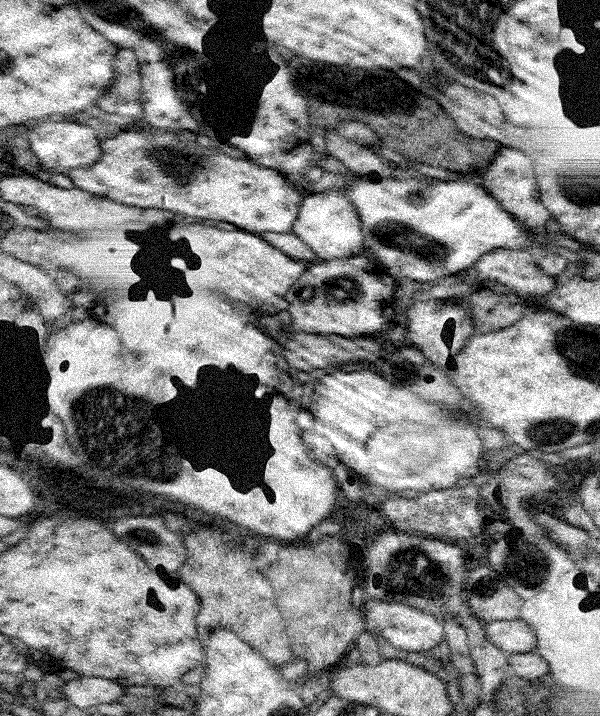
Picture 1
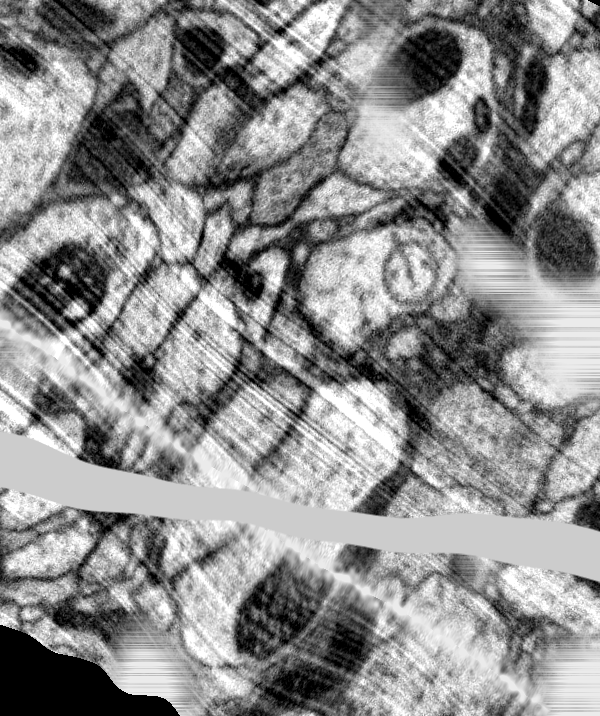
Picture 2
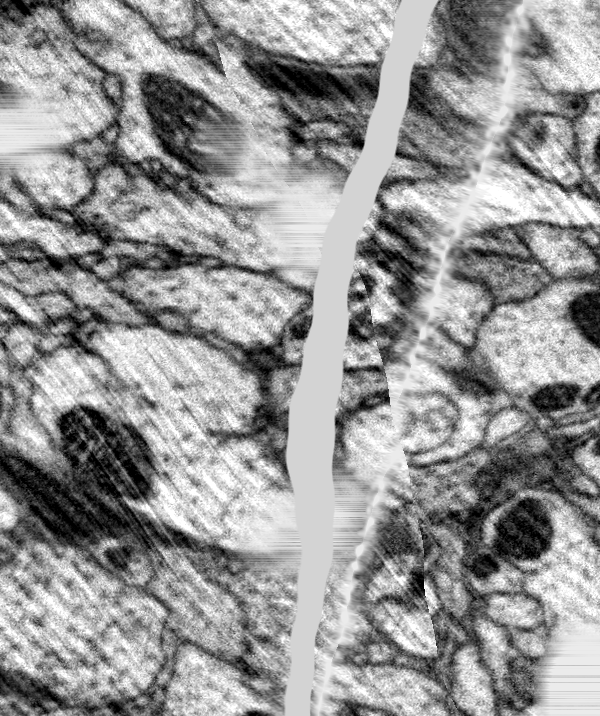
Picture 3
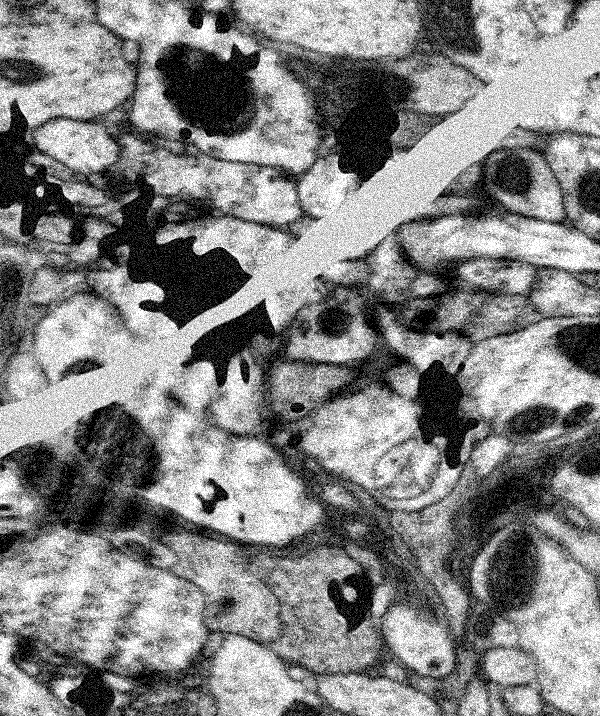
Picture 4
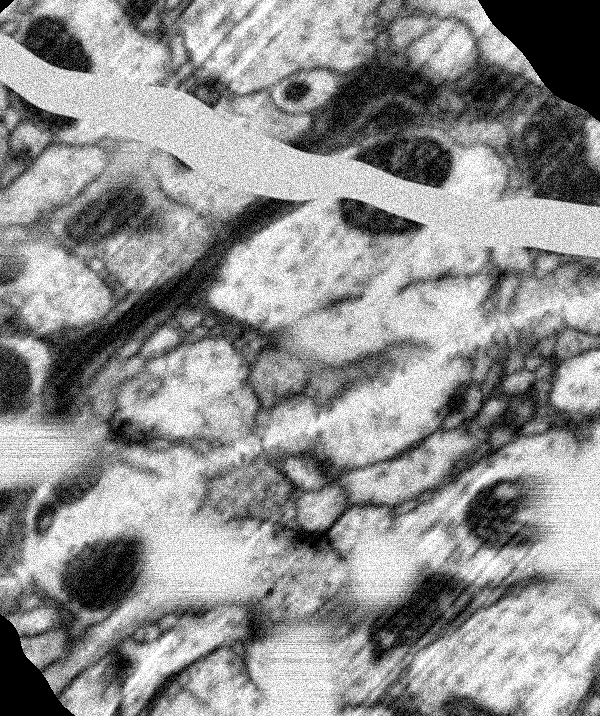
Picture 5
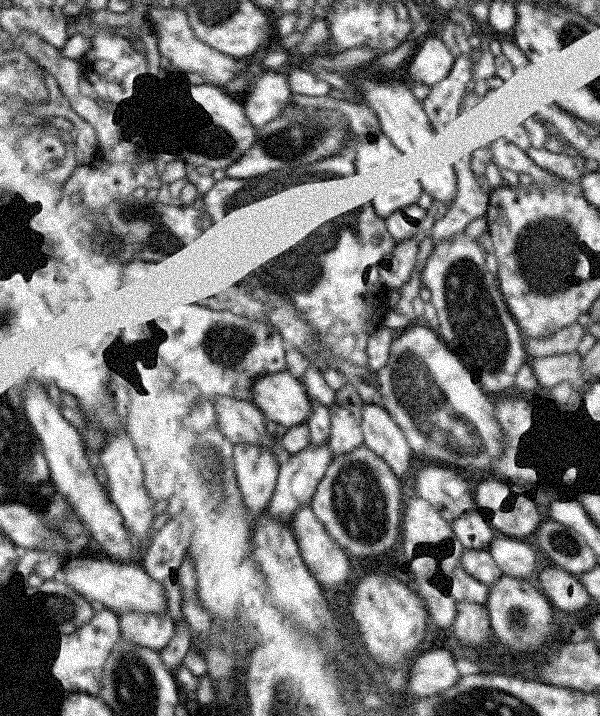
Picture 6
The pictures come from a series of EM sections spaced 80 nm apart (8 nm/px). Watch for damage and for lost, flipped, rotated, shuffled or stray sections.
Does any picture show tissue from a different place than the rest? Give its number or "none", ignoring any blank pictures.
6

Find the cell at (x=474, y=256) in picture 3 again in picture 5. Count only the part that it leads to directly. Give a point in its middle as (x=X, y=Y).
(x=258, y=490)

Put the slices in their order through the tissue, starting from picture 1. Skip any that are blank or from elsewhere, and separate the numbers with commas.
1, 3, 4, 2, 5

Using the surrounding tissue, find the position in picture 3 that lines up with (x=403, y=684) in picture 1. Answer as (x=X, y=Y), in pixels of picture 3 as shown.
(x=408, y=691)

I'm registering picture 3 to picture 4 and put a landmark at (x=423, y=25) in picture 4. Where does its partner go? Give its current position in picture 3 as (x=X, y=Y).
(x=453, y=37)

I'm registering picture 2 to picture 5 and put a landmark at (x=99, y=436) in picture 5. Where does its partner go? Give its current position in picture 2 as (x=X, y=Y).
(x=445, y=211)

